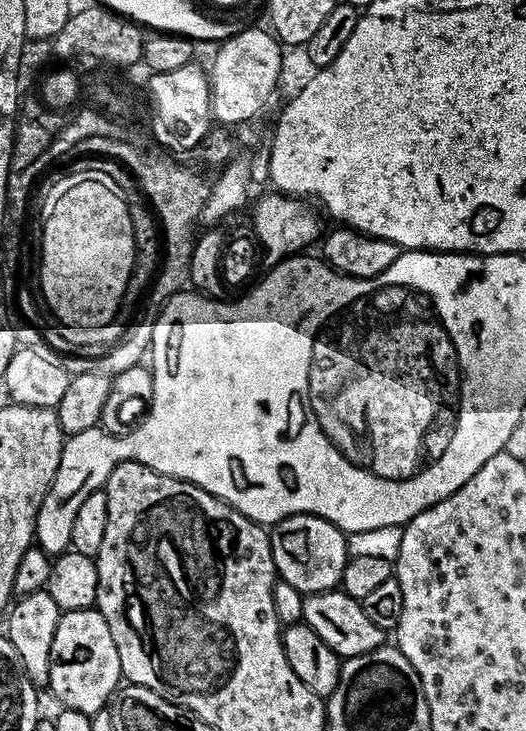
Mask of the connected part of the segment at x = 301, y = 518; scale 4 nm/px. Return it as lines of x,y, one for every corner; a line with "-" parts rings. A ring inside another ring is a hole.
303,512
279,520
271,529
270,535
274,566
279,579
290,582
290,586
305,594
331,592
339,585
350,557
345,533
335,524
320,516
310,516

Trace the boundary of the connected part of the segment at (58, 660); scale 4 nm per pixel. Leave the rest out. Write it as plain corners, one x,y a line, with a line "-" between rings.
95,607
63,613
58,622
58,630
54,630
54,642
50,644
47,691
52,691
61,700
59,703
63,707
95,714
105,711
121,684
118,646
114,646
106,618
102,618

